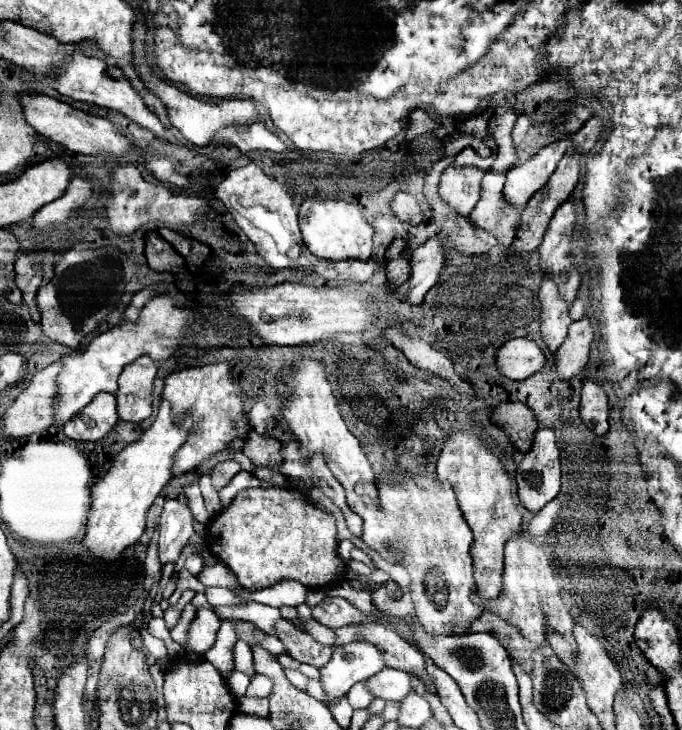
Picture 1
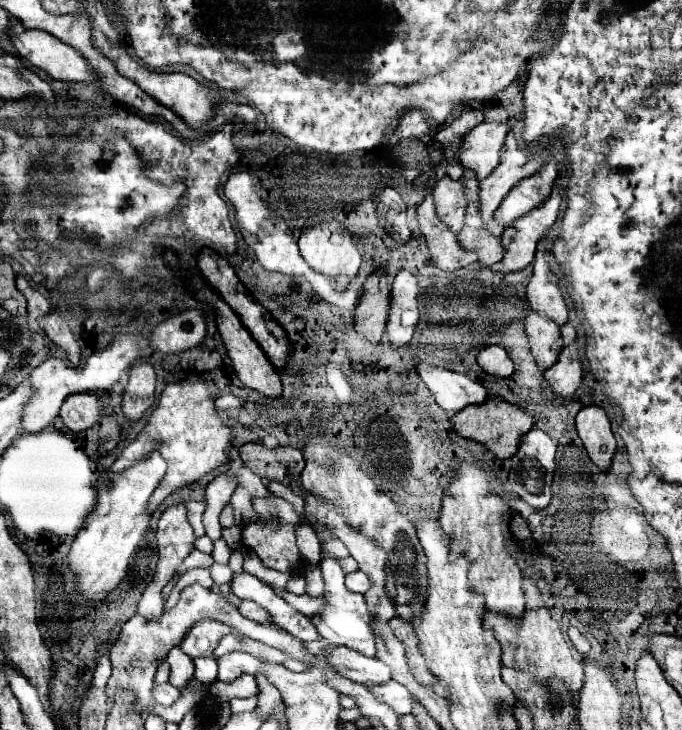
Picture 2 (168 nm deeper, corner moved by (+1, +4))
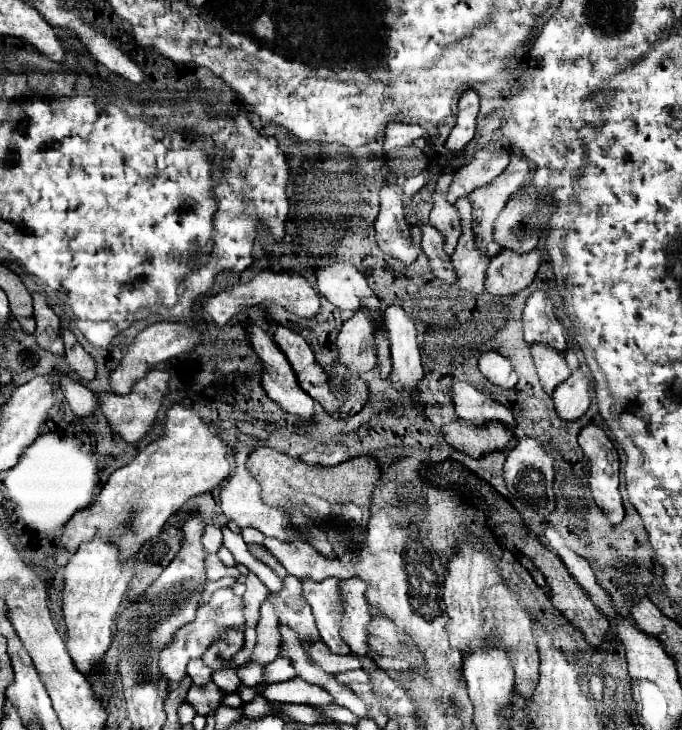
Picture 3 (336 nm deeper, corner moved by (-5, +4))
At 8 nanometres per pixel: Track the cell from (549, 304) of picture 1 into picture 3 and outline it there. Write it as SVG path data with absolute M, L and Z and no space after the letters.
M534 344L532 346L532 360L534 360L536 372L540 378L540 386L546 394L552 394L554 388L570 376L570 370L566 366L564 356L548 346Z

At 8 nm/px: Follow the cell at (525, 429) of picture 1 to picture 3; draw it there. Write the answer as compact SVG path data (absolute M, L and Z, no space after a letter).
M450 422L442 426L442 434L452 448L470 458L482 458L484 454L504 450L504 446L516 438L514 432L502 424L486 424L484 428L476 428L462 422Z

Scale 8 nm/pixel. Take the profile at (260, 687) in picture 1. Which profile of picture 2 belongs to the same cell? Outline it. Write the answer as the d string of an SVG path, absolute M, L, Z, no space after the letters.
M256 696L228 700L228 704L230 704L230 710L232 710L232 712L246 712L246 710L254 710L254 708L256 708Z

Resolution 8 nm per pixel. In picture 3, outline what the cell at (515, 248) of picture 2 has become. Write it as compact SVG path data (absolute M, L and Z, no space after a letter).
M502 250L496 258L490 260L490 268L486 268L486 284L484 284L484 288L492 296L518 294L520 290L524 290L526 286L532 284L538 266L540 266L538 250L534 250L530 254L516 254L516 252L510 252L510 250Z

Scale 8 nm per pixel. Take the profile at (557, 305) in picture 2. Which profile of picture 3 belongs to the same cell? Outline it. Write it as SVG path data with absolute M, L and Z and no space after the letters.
M534 292L526 300L524 308L524 340L528 346L532 344L546 344L566 354L566 338L564 338L564 326L554 316L554 304L552 298L548 298L546 292Z

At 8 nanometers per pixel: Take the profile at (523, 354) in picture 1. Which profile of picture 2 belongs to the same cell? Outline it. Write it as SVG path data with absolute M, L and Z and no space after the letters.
M486 346L478 354L478 364L484 368L484 372L508 378L514 374L514 364L508 356L508 350L504 346Z

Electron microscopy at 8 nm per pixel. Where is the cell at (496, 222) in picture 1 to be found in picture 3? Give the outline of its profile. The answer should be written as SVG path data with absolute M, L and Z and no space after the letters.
M462 198L456 202L460 222L462 222L462 234L458 238L458 246L454 254L450 256L454 272L458 276L458 286L468 294L468 296L482 296L484 292L484 280L486 280L486 268L490 258L482 256L474 244L474 232L470 228L470 212L472 206L468 198Z

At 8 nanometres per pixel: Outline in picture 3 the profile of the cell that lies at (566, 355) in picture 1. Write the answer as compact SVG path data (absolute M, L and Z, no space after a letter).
M576 370L570 374L570 378L566 382L562 382L554 394L554 408L556 414L560 416L560 420L564 422L576 422L580 420L588 406L590 406L590 380L582 370Z

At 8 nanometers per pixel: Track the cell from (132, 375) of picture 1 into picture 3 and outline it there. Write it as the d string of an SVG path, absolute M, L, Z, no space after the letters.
M150 370L142 380L138 380L134 384L134 388L128 396L120 396L120 398L114 398L114 394L98 396L100 412L106 416L112 432L128 444L142 440L154 428L162 398L168 394L168 380L170 380L170 374L166 370Z

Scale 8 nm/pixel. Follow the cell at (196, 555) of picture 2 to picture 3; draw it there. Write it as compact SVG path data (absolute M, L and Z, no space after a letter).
M208 554L206 556L206 576L208 580L220 580L224 576L240 576L240 570L236 566L222 564L216 554Z

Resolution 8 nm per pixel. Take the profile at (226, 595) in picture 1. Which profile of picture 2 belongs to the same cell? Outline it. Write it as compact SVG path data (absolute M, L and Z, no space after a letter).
M242 600L242 604L238 606L238 612L244 616L244 618L248 618L248 620L256 620L256 622L272 622L274 624L274 618L262 608L262 606L258 606L256 602L252 602L252 600Z

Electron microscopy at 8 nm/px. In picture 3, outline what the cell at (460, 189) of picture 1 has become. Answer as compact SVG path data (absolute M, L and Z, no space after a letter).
M440 184L434 190L434 208L430 212L430 226L442 232L444 236L444 248L448 254L454 252L456 240L460 236L460 216L456 212L456 206L446 200L448 184Z

